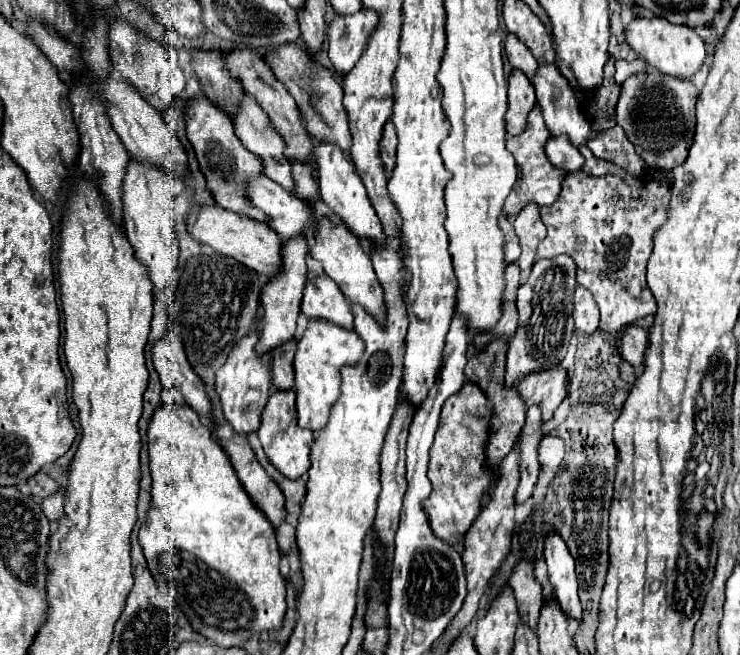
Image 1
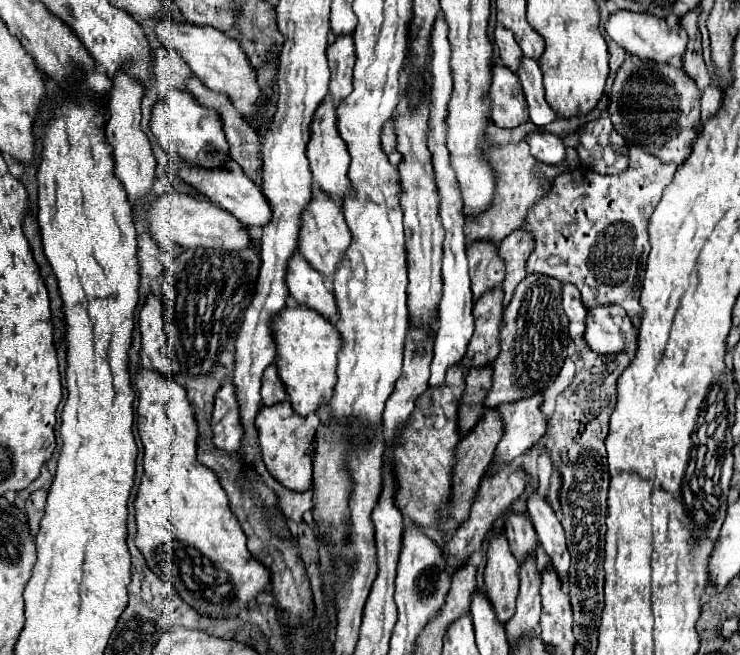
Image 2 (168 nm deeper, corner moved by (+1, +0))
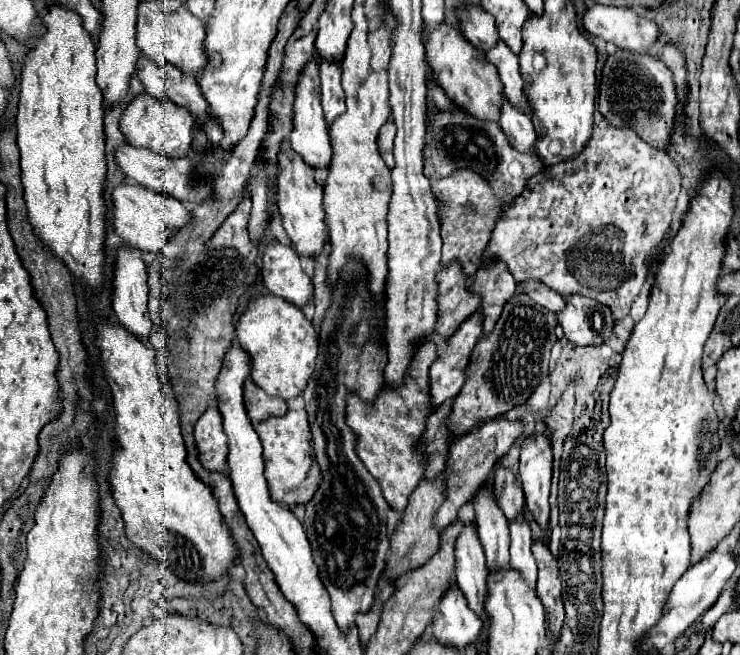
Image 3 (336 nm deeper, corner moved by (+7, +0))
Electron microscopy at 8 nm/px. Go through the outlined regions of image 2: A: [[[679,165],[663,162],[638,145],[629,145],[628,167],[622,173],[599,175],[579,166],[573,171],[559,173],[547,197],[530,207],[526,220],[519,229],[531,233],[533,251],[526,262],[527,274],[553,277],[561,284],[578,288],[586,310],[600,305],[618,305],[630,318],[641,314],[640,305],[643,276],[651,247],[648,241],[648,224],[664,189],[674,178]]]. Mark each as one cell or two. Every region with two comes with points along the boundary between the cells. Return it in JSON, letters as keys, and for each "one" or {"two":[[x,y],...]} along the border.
{"A":"one"}

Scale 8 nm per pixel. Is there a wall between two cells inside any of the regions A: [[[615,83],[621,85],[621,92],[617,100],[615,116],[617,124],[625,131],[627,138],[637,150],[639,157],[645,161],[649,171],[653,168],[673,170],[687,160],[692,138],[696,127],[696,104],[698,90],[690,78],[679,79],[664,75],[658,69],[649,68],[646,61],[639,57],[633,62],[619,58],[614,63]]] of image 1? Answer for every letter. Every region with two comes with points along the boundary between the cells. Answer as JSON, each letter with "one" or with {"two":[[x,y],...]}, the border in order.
{"A":{"two":[[649,69],[632,74],[621,85]]}}

